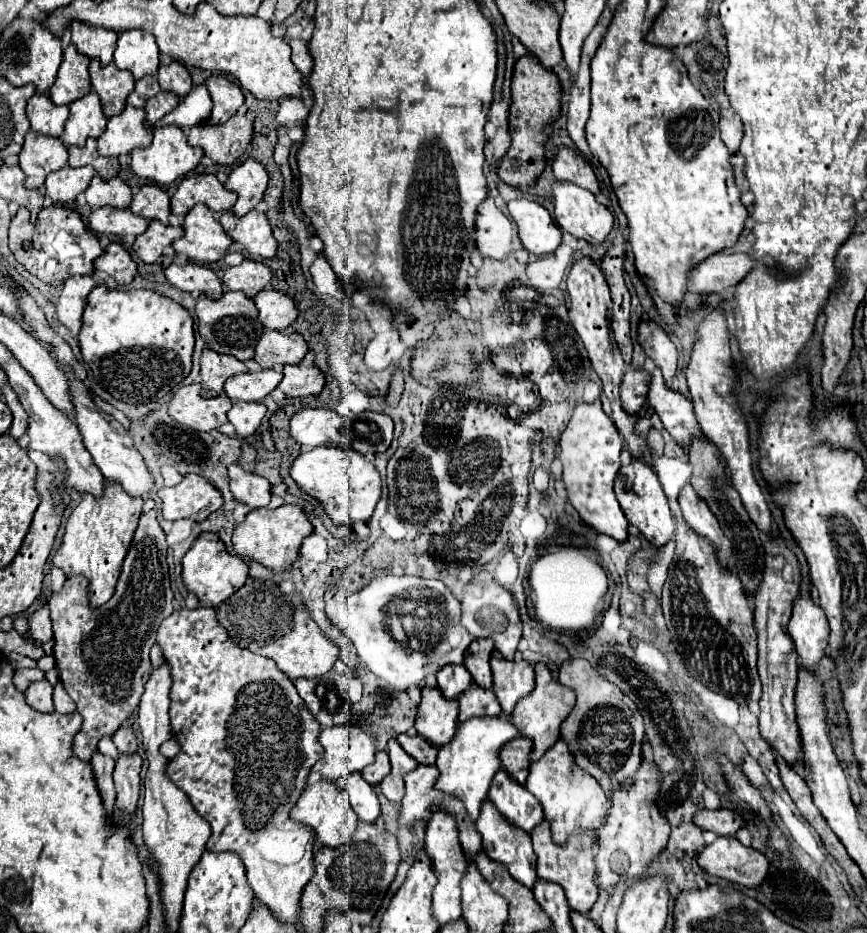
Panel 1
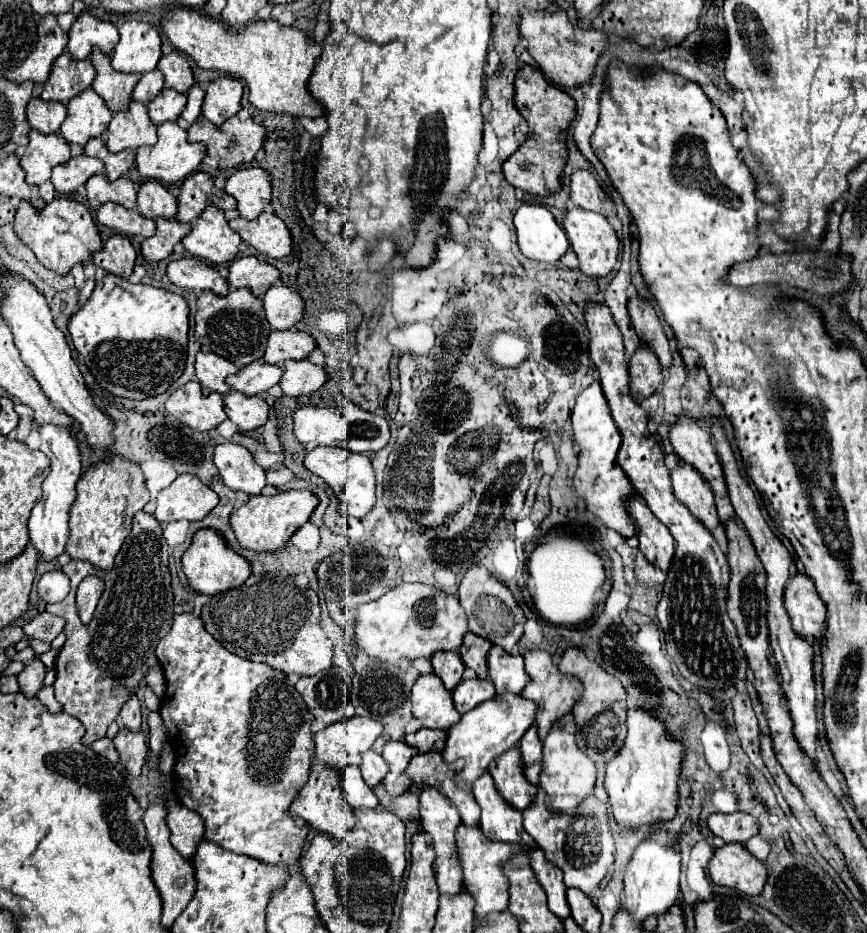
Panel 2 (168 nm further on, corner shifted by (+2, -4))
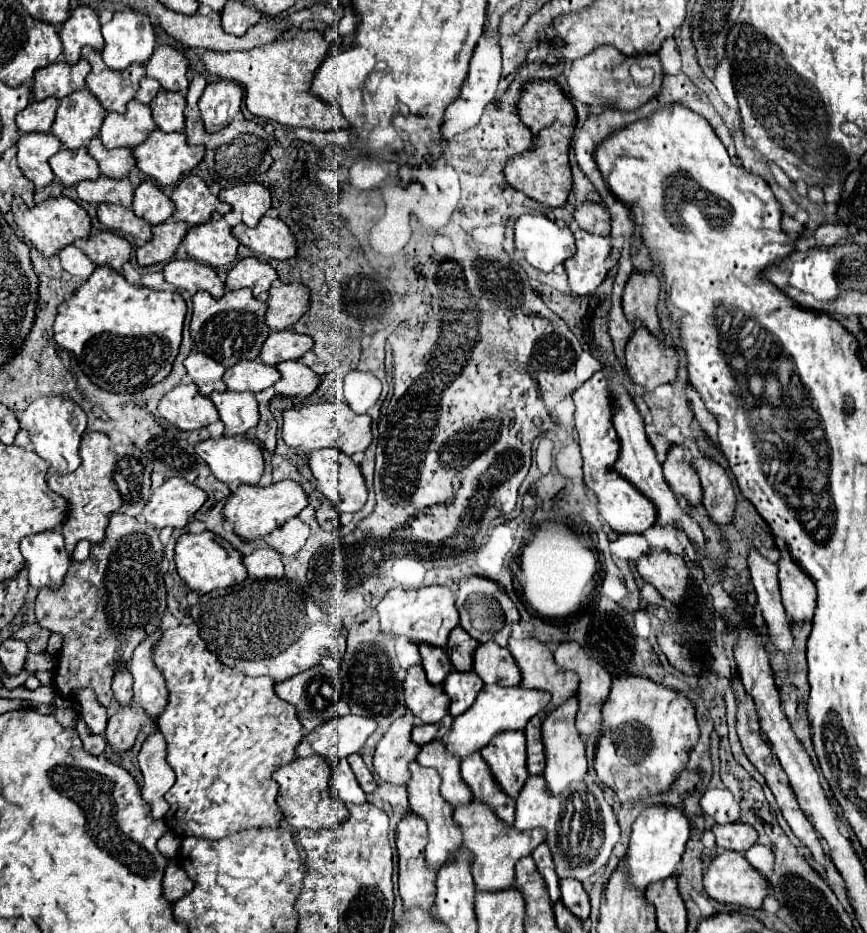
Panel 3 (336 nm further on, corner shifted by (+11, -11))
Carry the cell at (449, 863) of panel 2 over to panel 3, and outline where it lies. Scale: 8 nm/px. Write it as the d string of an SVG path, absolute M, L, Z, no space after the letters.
M417 763L411 765L411 783L407 783L409 793L409 805L415 815L419 815L427 827L429 827L429 843L425 847L425 859L427 867L439 871L443 865L447 865L453 859L453 853L459 851L459 831L455 831L455 823L451 819L453 811L443 803L443 797L439 795L439 773L435 769L419 767Z

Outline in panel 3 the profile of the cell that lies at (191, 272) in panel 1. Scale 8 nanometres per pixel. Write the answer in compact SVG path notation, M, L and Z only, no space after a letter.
M175 259L163 267L165 281L179 291L189 291L191 295L197 291L207 291L211 297L219 299L225 293L225 283L217 277L217 273L209 265L201 265L197 261Z

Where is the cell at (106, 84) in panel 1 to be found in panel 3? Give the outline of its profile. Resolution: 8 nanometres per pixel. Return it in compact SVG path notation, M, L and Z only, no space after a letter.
M83 47L81 57L89 61L91 71L87 75L87 89L99 99L105 111L123 113L125 105L139 89L139 81L145 77L145 67L127 67L127 71L109 71L99 51Z

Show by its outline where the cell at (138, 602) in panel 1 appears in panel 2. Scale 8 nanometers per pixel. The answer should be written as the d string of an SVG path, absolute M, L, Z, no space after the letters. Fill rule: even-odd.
M140 510L132 518L132 530L116 556L112 572L92 568L92 564L82 560L70 560L62 566L62 572L70 578L72 590L62 602L46 604L48 612L66 618L64 634L68 636L56 658L54 694L64 712L84 724L86 734L82 742L90 746L106 734L108 724L116 720L122 704L140 690L148 668L158 664L154 654L156 644L172 628L174 598L170 590L168 544L162 536L162 526L152 514ZM90 574L100 576L106 582L106 590L92 622L84 626L78 620L76 588Z

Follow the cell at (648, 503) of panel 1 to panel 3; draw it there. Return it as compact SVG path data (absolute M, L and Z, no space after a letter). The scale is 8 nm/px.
M647 551L635 563L639 575L651 583L667 601L679 603L683 599L683 587L687 587L689 569L681 555L671 551Z

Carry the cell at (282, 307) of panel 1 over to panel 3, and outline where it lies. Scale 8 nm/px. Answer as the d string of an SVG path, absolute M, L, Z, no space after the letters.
M277 283L267 295L265 321L271 331L289 329L309 309L309 289L299 283Z

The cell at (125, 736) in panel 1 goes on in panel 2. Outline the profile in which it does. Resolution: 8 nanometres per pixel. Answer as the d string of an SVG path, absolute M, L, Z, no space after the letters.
M132 694L128 698L128 702L122 706L122 712L120 712L120 724L130 728L132 732L138 732L140 726L142 726L142 706L140 706L140 700L136 694Z

